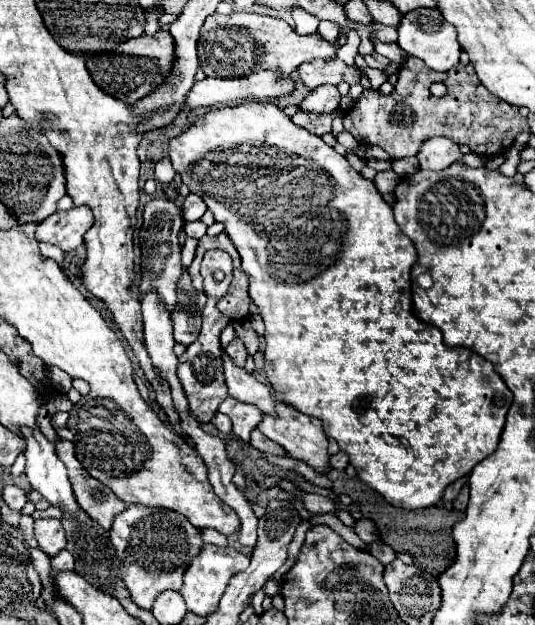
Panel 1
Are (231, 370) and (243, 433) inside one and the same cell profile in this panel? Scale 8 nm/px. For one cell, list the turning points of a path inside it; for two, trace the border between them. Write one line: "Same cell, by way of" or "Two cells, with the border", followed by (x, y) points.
Two cells, with the border (229, 396), (232, 396), (233, 398), (235, 398), (235, 400), (239, 400), (239, 402), (255, 405), (264, 415)

